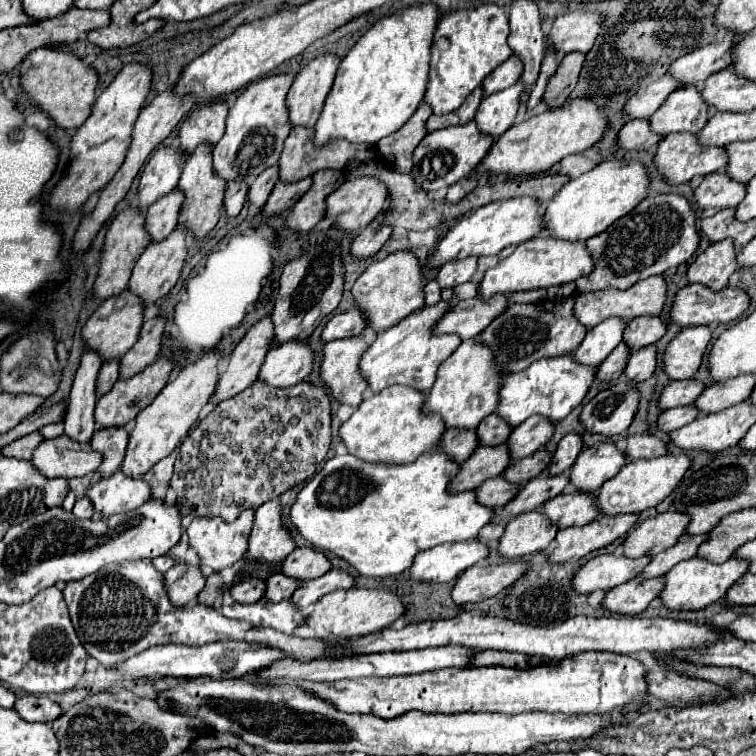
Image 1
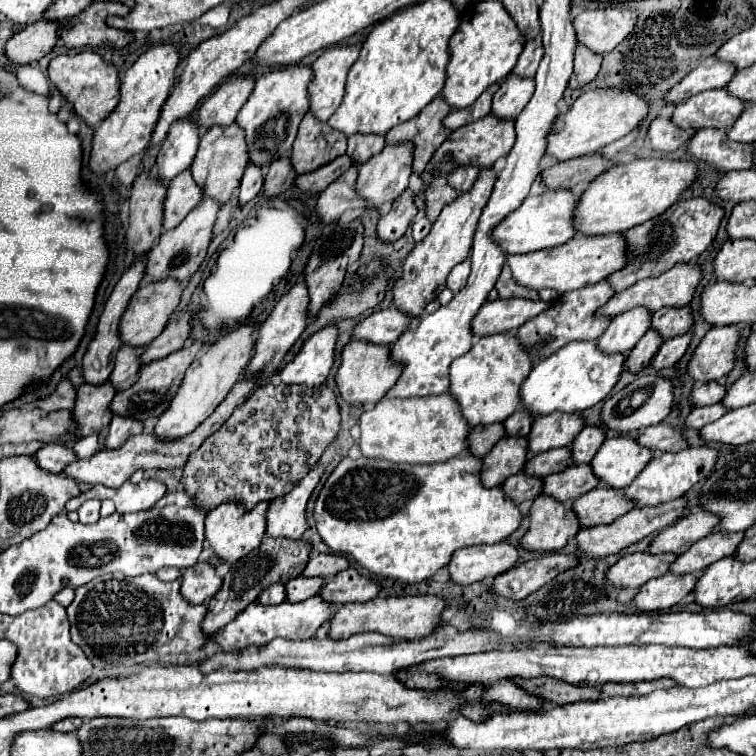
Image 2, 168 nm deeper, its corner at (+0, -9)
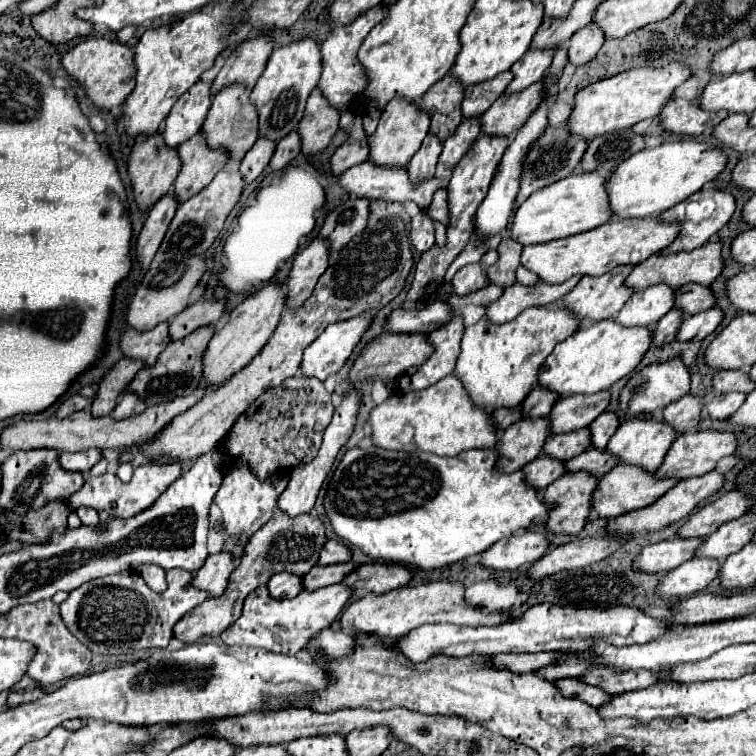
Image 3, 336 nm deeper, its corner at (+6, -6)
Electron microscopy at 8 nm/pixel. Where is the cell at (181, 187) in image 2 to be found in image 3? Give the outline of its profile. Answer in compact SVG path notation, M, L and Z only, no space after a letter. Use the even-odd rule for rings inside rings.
M196 134L180 144L178 156L182 162L182 170L174 182L174 198L178 204L184 204L208 186L216 172L220 172L228 162L228 154L222 150L210 150L202 134Z

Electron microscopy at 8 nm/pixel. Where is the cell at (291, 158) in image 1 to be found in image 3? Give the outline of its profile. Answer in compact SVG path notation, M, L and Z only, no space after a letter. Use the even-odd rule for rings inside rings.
M314 90L306 102L304 116L298 124L298 134L302 140L300 152L306 158L312 158L330 144L330 140L338 132L338 118L338 110L328 108L328 102L320 96L318 90Z

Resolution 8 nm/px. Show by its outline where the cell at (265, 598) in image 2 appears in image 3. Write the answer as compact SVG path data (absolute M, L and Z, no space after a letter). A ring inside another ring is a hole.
M280 572L268 580L268 590L272 598L290 598L300 592L300 578L290 572Z

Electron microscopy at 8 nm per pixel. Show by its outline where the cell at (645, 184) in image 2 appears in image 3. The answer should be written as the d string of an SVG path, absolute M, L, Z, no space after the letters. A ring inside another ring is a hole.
M694 140L666 142L652 150L642 150L624 160L606 180L606 194L612 216L618 218L648 218L656 216L674 204L698 192L706 182L714 180L726 164L722 148Z

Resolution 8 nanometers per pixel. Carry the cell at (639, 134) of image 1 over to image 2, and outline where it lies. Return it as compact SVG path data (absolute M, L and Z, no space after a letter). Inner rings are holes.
M658 117L650 123L648 137L652 141L652 149L656 151L676 151L678 147L686 145L696 131L682 131L674 127L670 117Z

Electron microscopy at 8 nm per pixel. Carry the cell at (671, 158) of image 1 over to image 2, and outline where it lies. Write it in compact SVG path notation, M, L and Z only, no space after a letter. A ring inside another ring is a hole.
M700 129L688 147L696 161L712 163L718 171L740 171L750 169L754 163L754 143L730 143L726 131Z

